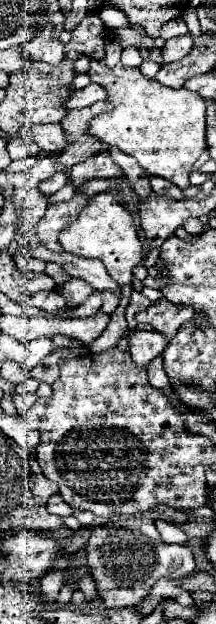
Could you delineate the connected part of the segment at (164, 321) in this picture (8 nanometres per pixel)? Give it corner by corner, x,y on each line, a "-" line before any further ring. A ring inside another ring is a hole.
165,297
151,303
149,309
137,313
137,323
139,325
149,325
155,331
163,333
167,341
173,339
173,335
177,333
177,329
191,319
193,311
189,311
189,307
173,307

